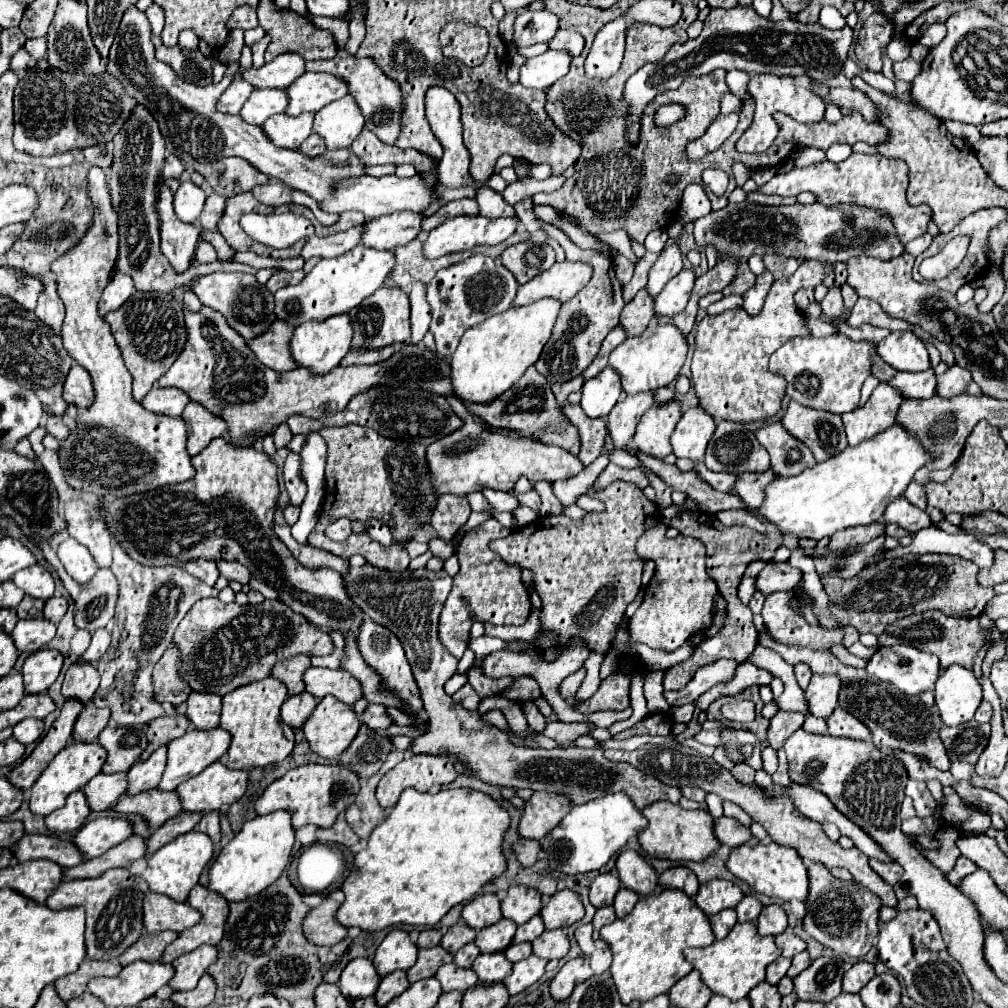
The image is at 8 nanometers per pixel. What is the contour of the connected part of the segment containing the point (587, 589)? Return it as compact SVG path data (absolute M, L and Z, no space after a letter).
M616 480L604 490L596 490L594 486L588 488L588 494L592 498L598 498L606 504L606 510L602 512L588 512L582 520L570 520L566 516L542 516L534 520L532 524L518 528L510 532L510 536L494 540L490 544L492 550L496 550L508 564L520 564L522 568L528 568L534 572L534 586L536 592L542 598L542 626L544 630L554 630L560 634L560 652L566 648L566 644L580 636L588 642L588 646L596 652L606 652L620 616L624 614L626 606L636 598L640 590L640 578L642 570L646 566L646 560L638 556L636 542L638 538L652 526L658 524L658 508L654 502L650 502L642 488L638 488L632 482Z

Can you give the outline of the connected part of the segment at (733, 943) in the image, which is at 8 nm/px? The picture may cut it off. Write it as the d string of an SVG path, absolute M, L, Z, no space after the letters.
M754 922L736 924L724 940L716 940L706 948L686 948L686 960L700 972L702 982L714 992L730 1000L744 998L756 984L766 978L766 966L774 962L782 952L774 944L774 936L760 936Z

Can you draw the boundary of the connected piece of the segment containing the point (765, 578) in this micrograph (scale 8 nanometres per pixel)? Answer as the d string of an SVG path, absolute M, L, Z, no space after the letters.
M768 562L758 574L756 588L762 594L772 594L780 590L792 590L802 580L802 570L792 568L788 562Z

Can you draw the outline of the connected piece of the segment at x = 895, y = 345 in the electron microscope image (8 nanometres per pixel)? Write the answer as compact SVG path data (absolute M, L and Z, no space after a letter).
M900 330L900 332L890 332L880 344L878 344L878 354L880 358L894 366L896 370L926 370L930 368L928 360L928 350L924 342L910 330Z

